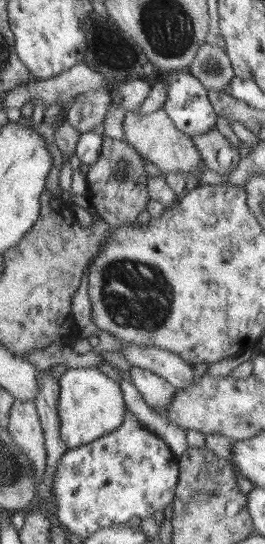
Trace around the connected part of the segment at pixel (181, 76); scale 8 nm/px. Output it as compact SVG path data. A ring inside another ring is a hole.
M187 71L159 73L150 82L161 79L168 84L165 104L169 118L189 137L207 134L216 129L216 114L207 100L201 81Z

